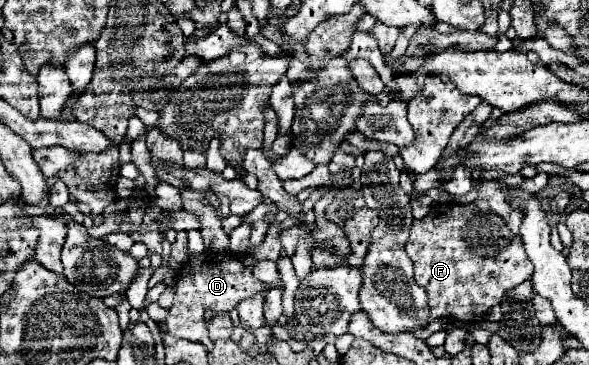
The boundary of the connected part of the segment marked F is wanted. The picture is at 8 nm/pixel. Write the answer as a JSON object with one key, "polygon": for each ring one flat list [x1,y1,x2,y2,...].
{"polygon":[[484,181,479,189,479,198,473,204,433,204,431,210,421,218,413,220,409,240,405,250,413,262,415,280,425,288,429,296,431,320,459,320,459,322,477,322,485,316,491,306,497,306,507,290,527,280,533,272,523,242,519,236,521,212,511,208,497,181]]}

